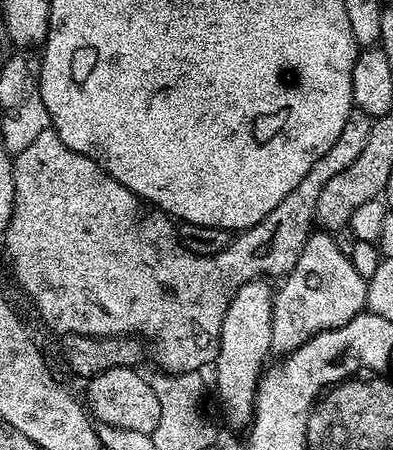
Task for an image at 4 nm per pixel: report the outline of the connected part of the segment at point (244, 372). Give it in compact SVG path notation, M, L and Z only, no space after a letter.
M252 279L247 281L231 297L231 305L227 305L227 313L223 317L221 336L219 337L219 349L215 360L217 367L217 399L221 402L221 411L225 419L233 427L248 428L253 418L253 405L257 400L257 385L263 372L266 370L265 358L271 355L271 309L273 308L274 288L265 279Z

